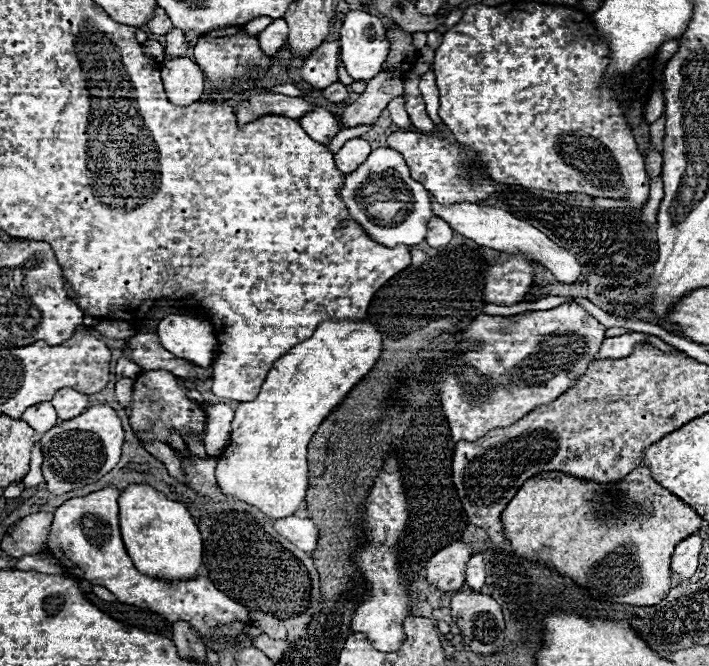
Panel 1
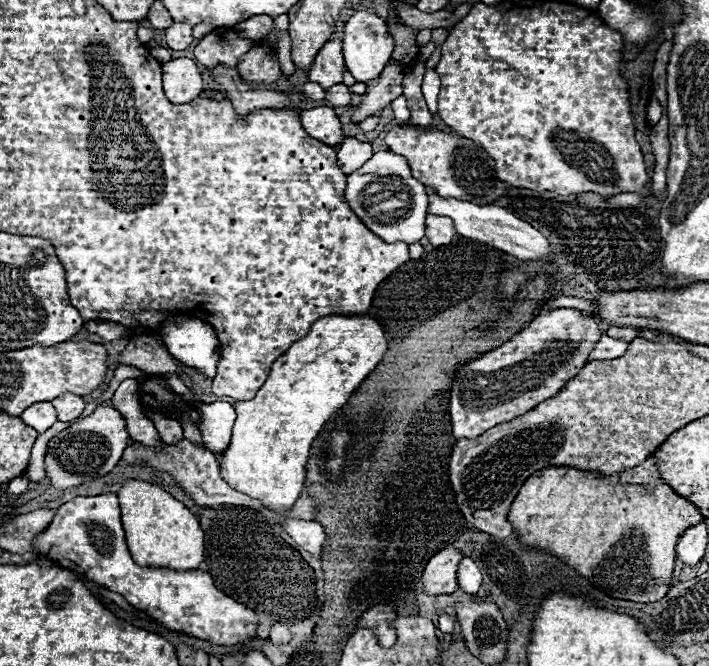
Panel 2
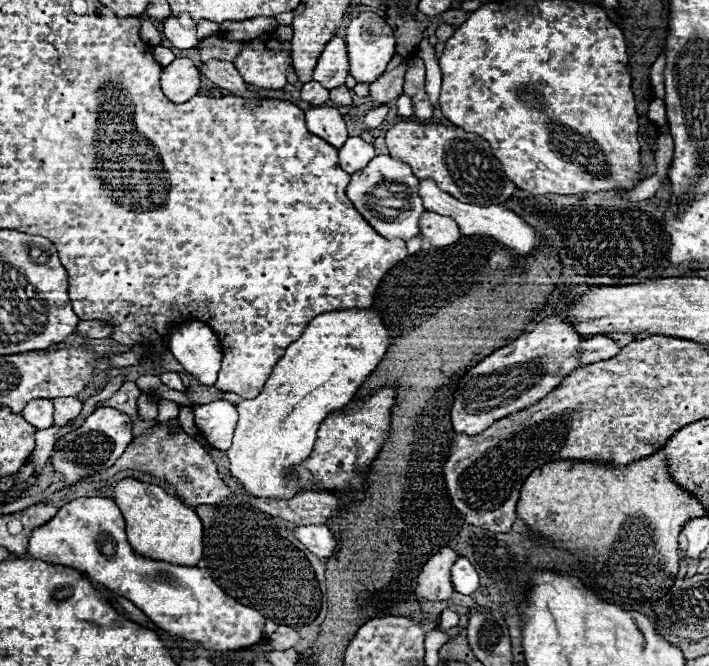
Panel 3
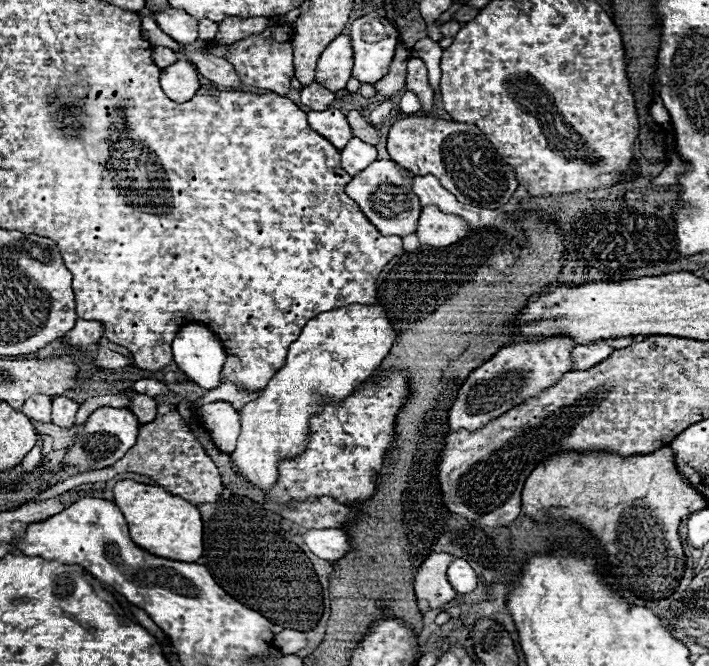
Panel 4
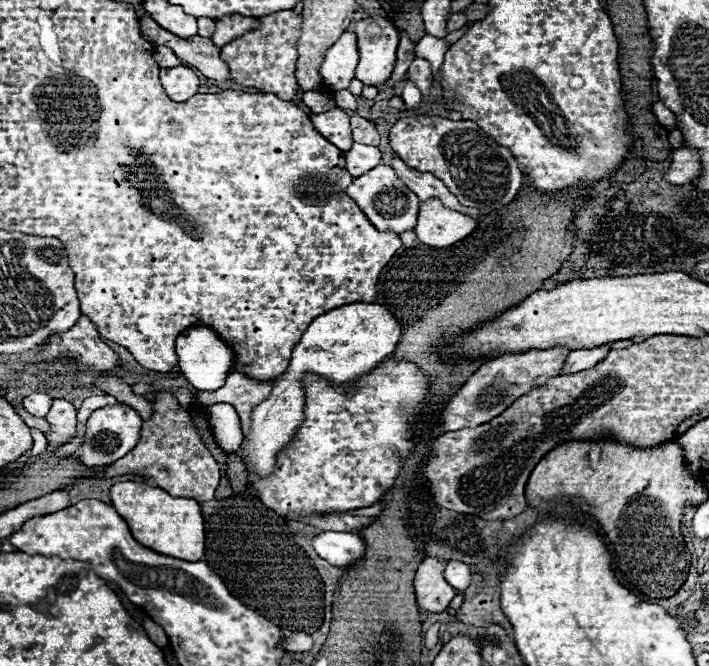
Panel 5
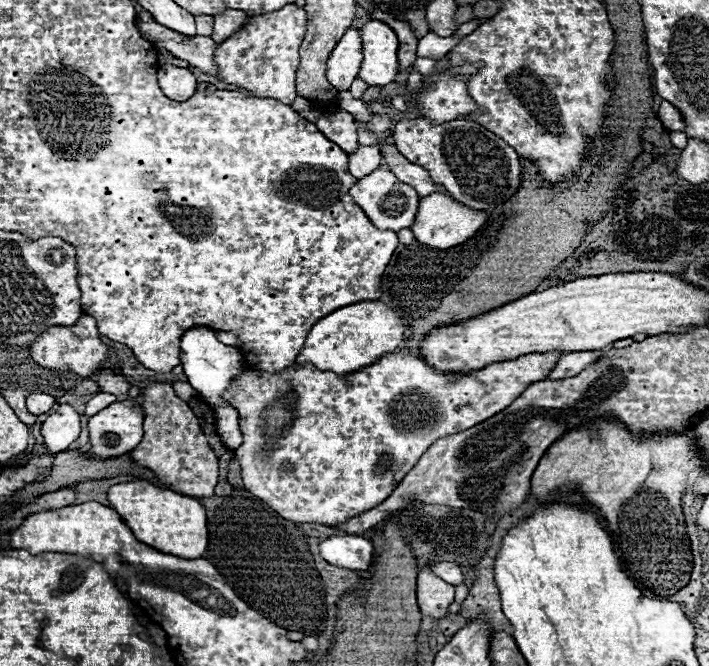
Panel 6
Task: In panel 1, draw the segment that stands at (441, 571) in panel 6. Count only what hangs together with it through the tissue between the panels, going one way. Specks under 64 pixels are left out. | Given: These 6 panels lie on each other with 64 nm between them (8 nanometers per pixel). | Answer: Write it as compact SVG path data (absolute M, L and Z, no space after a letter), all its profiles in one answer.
M474 554L466 564L466 586L480 590L484 584L484 556Z

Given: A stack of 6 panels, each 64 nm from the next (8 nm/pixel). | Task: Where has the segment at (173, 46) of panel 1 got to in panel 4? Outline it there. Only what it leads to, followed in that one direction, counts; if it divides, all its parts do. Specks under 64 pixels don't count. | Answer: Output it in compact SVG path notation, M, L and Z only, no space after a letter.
M168 6L152 16L162 28L162 32L166 32L172 40L176 40L182 46L190 46L198 38L198 22L182 10L174 10L172 6Z

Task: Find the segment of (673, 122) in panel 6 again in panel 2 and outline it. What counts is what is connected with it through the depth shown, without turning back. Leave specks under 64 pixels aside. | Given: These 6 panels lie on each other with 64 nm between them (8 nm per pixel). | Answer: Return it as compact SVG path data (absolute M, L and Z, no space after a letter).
M652 98L647 106L648 122L656 124L660 120L660 116L662 116L662 106L660 106L660 102L656 98Z

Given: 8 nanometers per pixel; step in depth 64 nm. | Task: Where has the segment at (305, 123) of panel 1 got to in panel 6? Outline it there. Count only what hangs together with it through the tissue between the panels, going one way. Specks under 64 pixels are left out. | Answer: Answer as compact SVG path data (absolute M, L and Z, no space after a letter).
M332 110L320 114L316 120L318 130L334 144L338 144L344 152L354 152L358 148L358 138L356 138L356 126L354 126L354 116L350 116L346 110Z

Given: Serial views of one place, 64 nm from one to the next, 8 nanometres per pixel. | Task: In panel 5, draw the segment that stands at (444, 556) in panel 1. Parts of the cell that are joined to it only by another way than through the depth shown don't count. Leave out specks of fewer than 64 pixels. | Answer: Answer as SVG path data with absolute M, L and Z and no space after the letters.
M426 558L416 570L414 586L418 606L428 612L444 612L456 596L456 590L442 576L442 568L446 566L446 562L448 560L444 558Z

